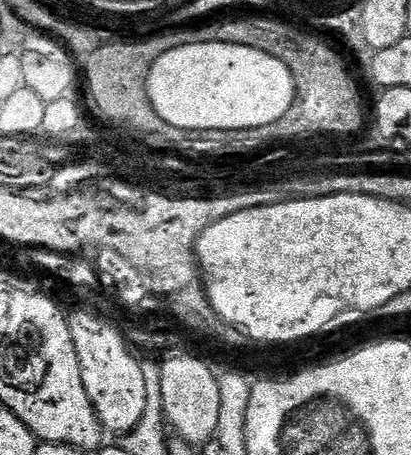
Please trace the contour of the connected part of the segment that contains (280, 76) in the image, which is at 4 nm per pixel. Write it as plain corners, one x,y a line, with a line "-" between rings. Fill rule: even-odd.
192,43
184,47
170,49
160,59
154,61
154,66
150,69
150,74
146,77
146,93
150,97
150,105
172,127
181,129
266,129
277,126
279,119
292,107
294,90
296,88
295,74
290,72
290,66
280,63
272,55
264,55
264,51
252,51
252,47
240,47
232,43

